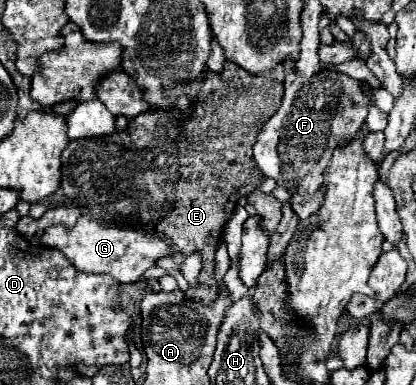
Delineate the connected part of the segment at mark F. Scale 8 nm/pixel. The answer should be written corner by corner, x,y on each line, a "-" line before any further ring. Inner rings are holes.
335,68
319,70
313,76
303,76
299,72
287,72
285,82
283,82
283,86
285,86
283,102
281,102
279,110
269,118
269,122
265,122
265,126
261,128
261,132
257,136
257,142
253,146
253,158
255,158
261,174
265,174
269,178
277,178
277,184
303,184
297,190
301,194
315,192
323,184
323,172
333,156
333,150
337,146
345,146
361,130
361,122
365,122
365,118
367,118
367,106
375,104
383,112
389,112
393,108
393,96
385,88
375,90
373,96
367,98
363,94
363,84
365,82
355,80

